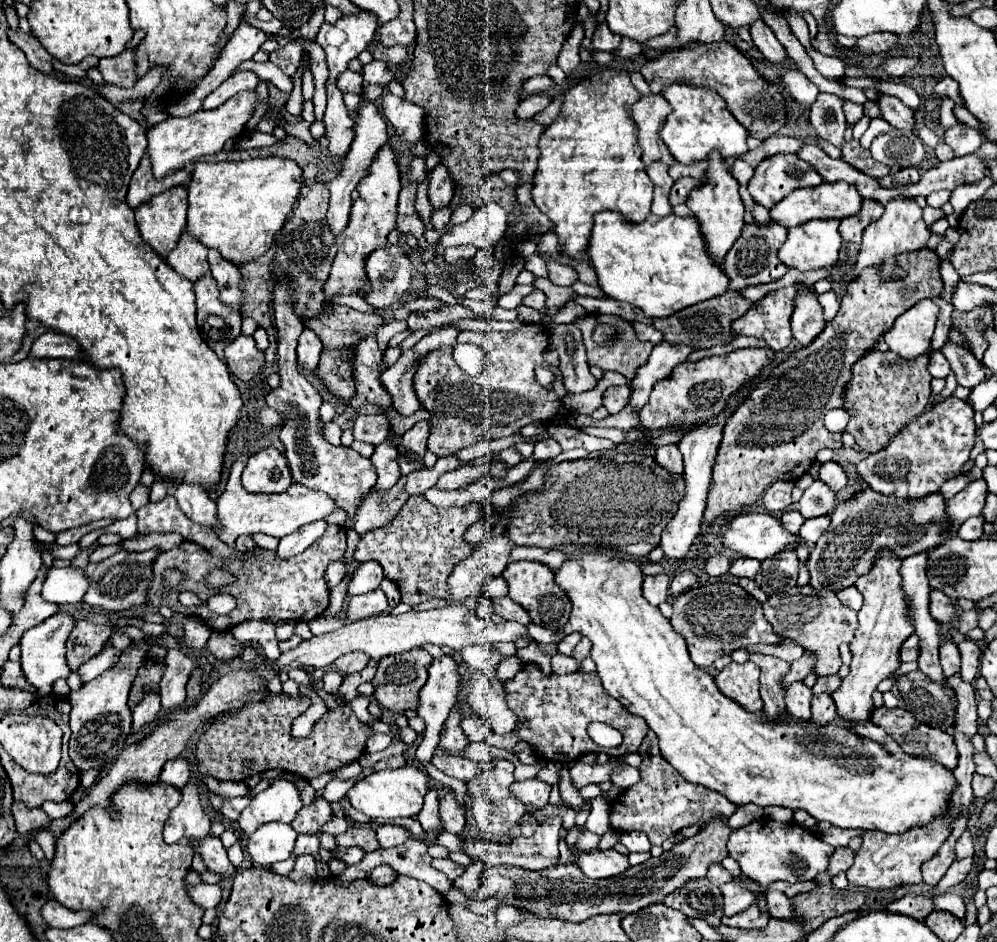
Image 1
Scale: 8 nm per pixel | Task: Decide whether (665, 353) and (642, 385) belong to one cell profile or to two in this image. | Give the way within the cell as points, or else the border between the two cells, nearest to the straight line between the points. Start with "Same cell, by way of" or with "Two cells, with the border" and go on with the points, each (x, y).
Same cell, by way of (651, 369)

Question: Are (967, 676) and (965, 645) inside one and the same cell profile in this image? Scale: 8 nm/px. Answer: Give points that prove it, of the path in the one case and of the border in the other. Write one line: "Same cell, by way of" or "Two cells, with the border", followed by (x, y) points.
Same cell, by way of (967, 661)

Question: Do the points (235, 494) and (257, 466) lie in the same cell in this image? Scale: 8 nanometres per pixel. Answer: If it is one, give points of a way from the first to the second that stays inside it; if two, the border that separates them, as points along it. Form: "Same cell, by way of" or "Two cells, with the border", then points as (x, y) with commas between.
Two cells, with the border (249, 456), (241, 475), (242, 486), (248, 492), (252, 494), (279, 494), (286, 492), (293, 483)

